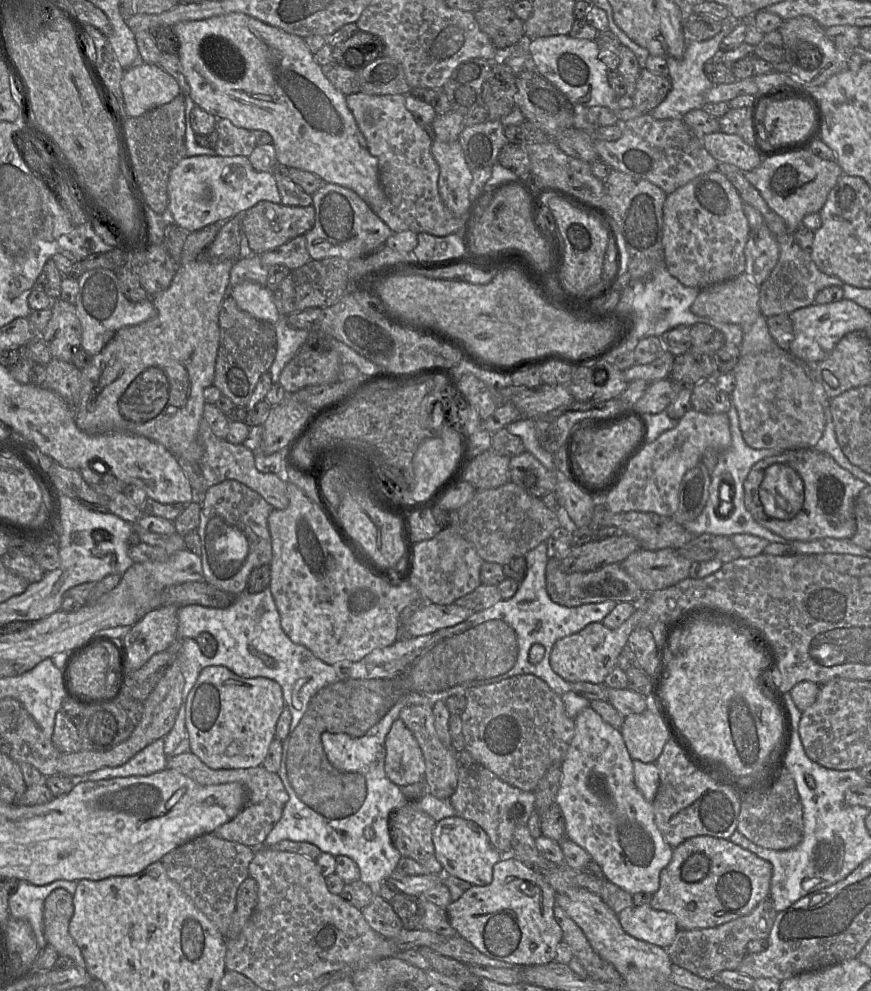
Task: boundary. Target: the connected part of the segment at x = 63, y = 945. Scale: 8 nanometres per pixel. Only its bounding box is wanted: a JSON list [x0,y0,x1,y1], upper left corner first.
[43,888,86,968]

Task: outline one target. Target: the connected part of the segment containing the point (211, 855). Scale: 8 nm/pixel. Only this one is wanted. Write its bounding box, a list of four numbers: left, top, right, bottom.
[161,833,254,938]

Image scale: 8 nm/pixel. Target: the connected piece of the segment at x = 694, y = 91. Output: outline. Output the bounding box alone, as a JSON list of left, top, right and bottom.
[650,16,737,120]

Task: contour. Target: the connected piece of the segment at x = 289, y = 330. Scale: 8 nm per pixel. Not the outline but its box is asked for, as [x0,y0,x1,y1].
[269,317,309,384]

